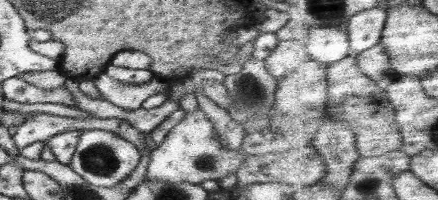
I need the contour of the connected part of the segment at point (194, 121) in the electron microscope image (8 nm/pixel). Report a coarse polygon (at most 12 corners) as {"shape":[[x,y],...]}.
{"shape":[[201,108],[151,153],[146,180],[199,184],[236,173]]}

